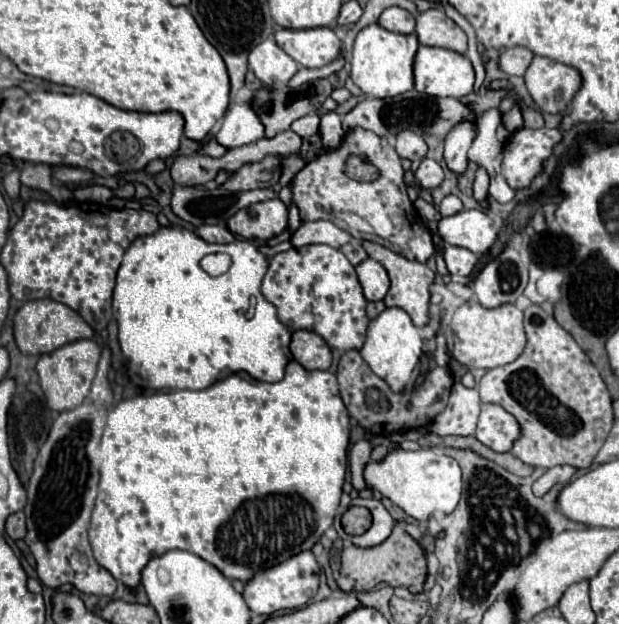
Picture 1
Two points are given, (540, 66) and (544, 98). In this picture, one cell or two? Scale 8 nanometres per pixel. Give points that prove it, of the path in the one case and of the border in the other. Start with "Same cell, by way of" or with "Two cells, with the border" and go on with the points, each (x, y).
Same cell, by way of (538, 80)

